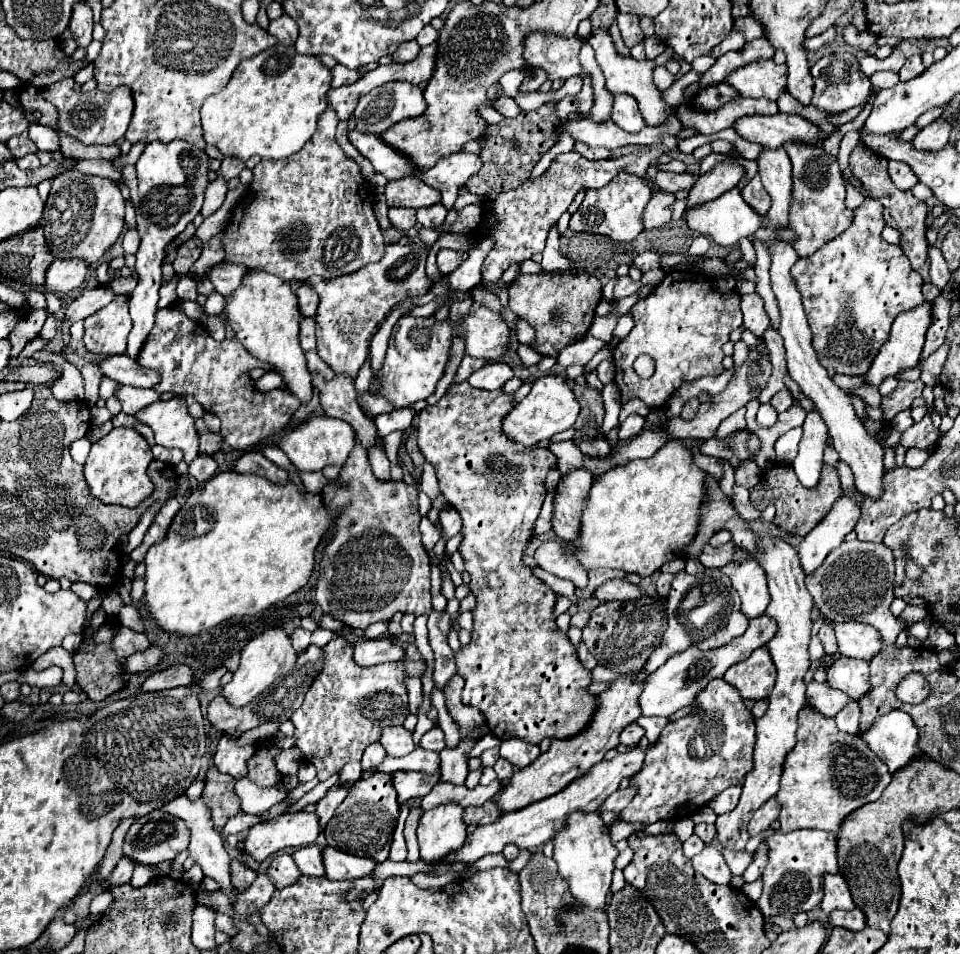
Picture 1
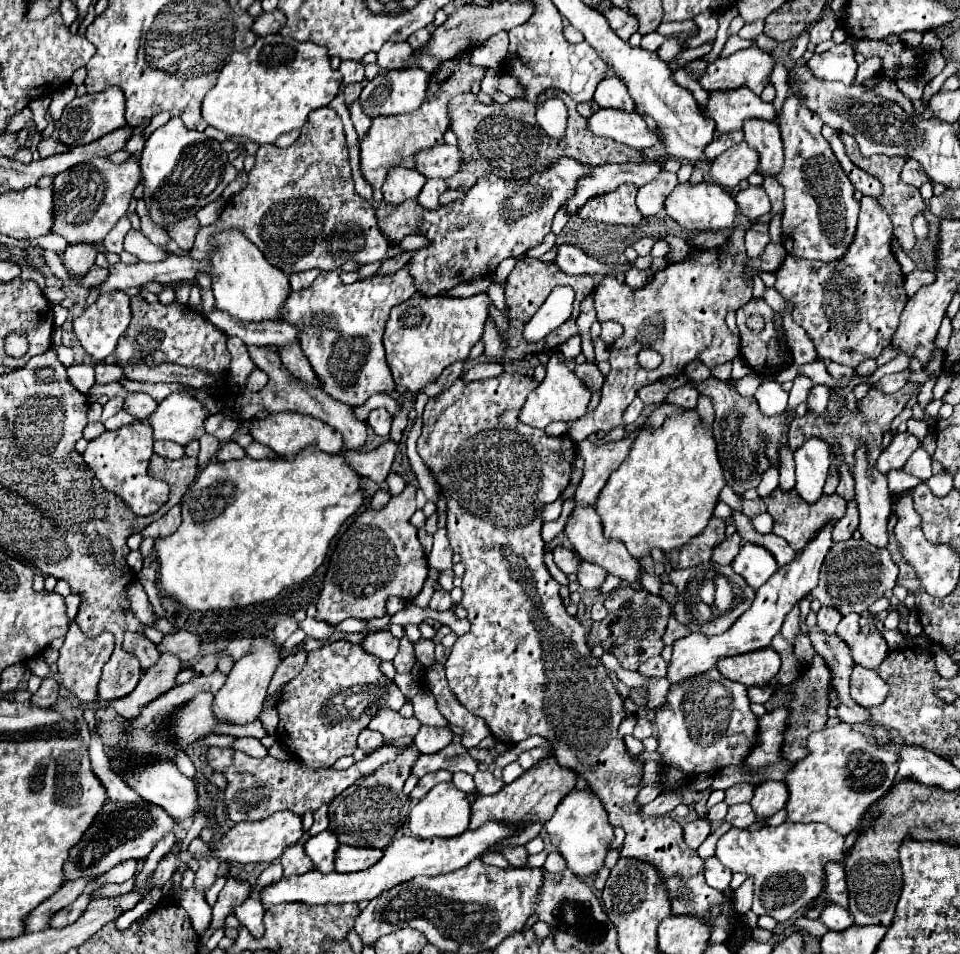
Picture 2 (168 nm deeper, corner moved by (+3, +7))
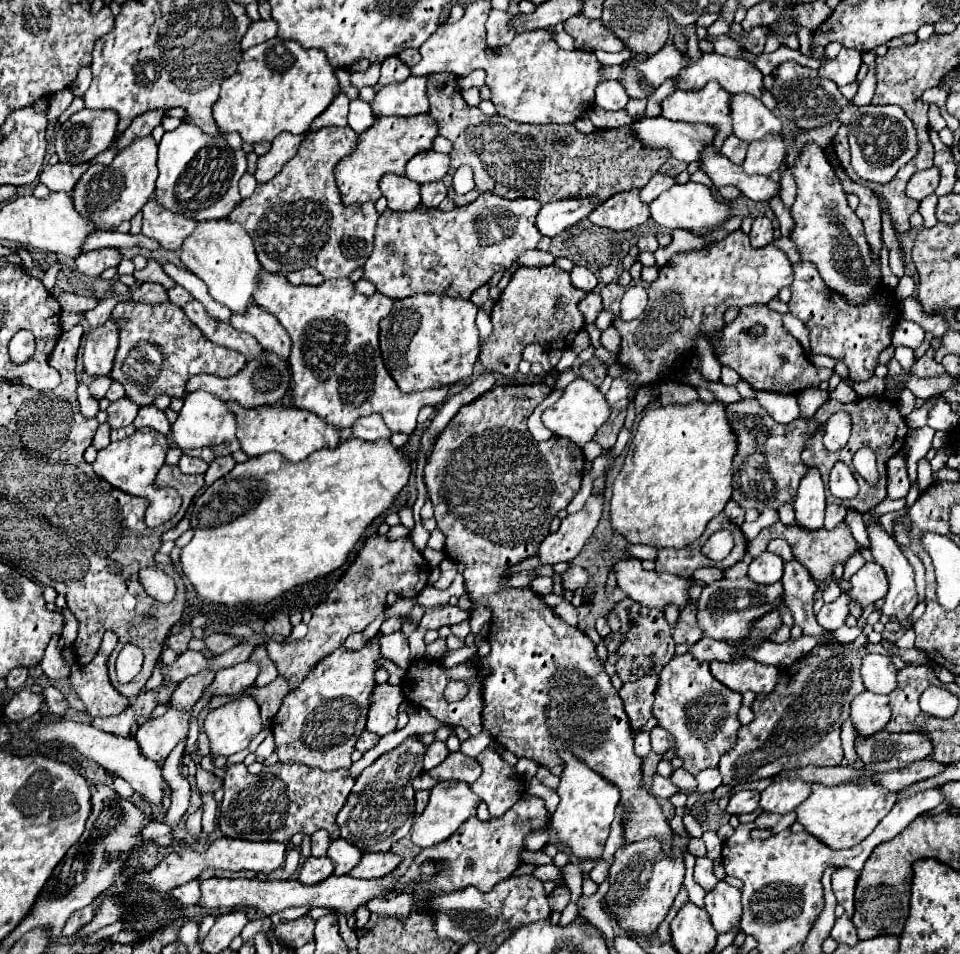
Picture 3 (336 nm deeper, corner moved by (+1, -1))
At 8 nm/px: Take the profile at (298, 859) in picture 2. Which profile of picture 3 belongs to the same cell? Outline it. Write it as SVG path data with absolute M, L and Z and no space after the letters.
M308 858L302 866L300 866L300 874L298 880L302 884L320 884L324 878L328 878L334 872L334 864L330 858Z

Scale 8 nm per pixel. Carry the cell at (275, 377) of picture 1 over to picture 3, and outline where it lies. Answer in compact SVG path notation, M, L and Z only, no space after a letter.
M262 350L260 356L248 360L244 364L244 368L222 380L218 376L206 376L206 374L200 374L200 376L192 376L192 380L186 384L186 392L194 392L194 390L204 390L204 392L210 392L214 394L216 398L220 400L234 400L238 402L242 408L258 408L258 406L264 406L264 404L276 404L284 398L284 394L288 392L290 384L292 384L292 376L290 376L290 368L288 368L288 360L270 352L270 350Z

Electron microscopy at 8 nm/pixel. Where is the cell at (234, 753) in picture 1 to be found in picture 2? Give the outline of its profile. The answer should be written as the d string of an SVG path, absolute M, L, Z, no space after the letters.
M380 746L372 754L368 754L364 760L354 762L346 770L334 770L334 768L322 768L318 772L298 766L296 760L276 760L272 756L266 756L262 760L256 760L240 750L234 748L208 748L206 760L212 766L212 770L220 770L228 778L228 788L224 790L224 802L228 810L228 818L232 822L254 822L268 818L276 810L292 810L296 814L304 814L306 810L316 810L324 802L332 802L334 796L344 792L350 784L354 784L358 778L374 772L384 762L394 760L398 754L402 754L410 746Z

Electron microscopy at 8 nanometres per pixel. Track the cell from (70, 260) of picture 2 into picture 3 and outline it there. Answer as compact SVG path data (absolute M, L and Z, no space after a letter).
M102 248L102 250L84 252L76 260L76 266L86 276L100 276L106 268L118 266L120 260L122 260L122 252L118 248Z

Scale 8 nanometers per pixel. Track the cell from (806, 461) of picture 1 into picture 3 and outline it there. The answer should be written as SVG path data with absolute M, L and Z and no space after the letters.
M808 470L806 478L800 482L796 502L794 502L794 512L796 512L796 524L804 530L820 530L824 522L824 508L826 508L826 498L824 498L824 484L820 474L816 470Z

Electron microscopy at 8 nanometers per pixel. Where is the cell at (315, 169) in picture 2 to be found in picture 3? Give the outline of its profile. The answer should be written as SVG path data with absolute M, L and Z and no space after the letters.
M330 126L318 132L312 132L306 136L306 140L300 144L298 154L282 168L272 182L258 184L254 194L242 200L236 210L228 216L232 222L240 222L248 236L254 240L256 256L260 260L260 266L266 272L282 272L288 274L292 270L302 270L302 268L316 268L326 280L330 278L344 278L350 276L358 266L362 266L368 260L368 254L372 252L372 236L378 220L378 212L372 202L360 204L360 206L344 206L340 202L340 196L336 192L336 180L334 180L334 168L336 162L356 148L356 138L358 134L350 128L338 128Z

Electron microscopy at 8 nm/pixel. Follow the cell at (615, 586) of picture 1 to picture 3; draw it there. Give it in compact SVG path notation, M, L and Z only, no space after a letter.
M570 566L564 574L562 574L562 586L564 590L574 592L576 588L582 588L588 582L588 572L580 566Z

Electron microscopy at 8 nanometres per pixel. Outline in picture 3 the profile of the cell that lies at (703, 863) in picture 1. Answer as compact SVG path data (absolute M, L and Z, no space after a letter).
M718 882L712 892L706 894L706 912L710 914L712 926L718 934L730 932L738 926L742 916L742 904L740 904L740 890L728 886L726 882Z

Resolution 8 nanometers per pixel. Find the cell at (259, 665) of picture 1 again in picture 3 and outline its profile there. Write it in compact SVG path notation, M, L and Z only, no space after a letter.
M250 696L224 704L204 718L204 730L210 740L210 756L232 756L244 750L262 730L260 708Z

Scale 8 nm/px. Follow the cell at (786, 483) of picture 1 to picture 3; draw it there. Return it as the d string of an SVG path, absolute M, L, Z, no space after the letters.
M776 522L774 526L762 530L762 532L750 542L748 552L756 558L758 554L762 554L762 552L766 550L768 540L774 540L774 538L784 538L790 546L794 546L792 550L794 550L794 554L796 554L796 560L802 562L802 564L808 568L808 572L812 574L812 578L814 578L816 582L824 582L826 578L830 578L830 576L834 574L834 566L836 566L836 564L846 564L846 560L848 560L852 554L858 552L858 544L854 542L854 538L852 538L850 528L848 528L846 522L838 524L834 530L824 530L824 528L822 528L822 530L818 530L818 532L804 530L804 528L796 526L796 524L788 528L788 526L784 526L782 522Z

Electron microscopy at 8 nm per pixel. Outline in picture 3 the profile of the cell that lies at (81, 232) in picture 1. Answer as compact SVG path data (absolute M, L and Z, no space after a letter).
M146 136L146 138L136 138L136 142L120 150L110 166L102 164L90 166L84 178L80 178L80 182L76 184L76 190L72 192L76 210L92 218L98 230L108 230L124 220L130 220L154 194L158 178L156 158L158 158L158 144L152 136Z

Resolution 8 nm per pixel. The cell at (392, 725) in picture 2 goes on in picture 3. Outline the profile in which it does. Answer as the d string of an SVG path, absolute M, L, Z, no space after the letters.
M376 684L372 690L372 702L368 710L366 730L378 736L390 734L396 730L398 706L404 702L404 694L400 686L392 684Z

